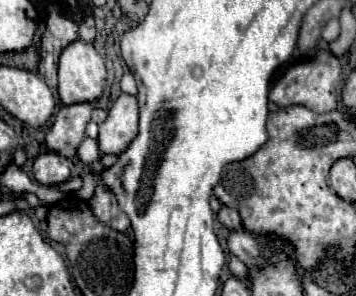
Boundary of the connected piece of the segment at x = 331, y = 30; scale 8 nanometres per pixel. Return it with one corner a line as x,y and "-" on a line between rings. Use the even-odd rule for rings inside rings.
333,18
333,20
327,22
327,26
325,26
323,32
321,32
321,38
323,38
325,42
333,42
333,40
339,38
339,20
337,20
337,18

